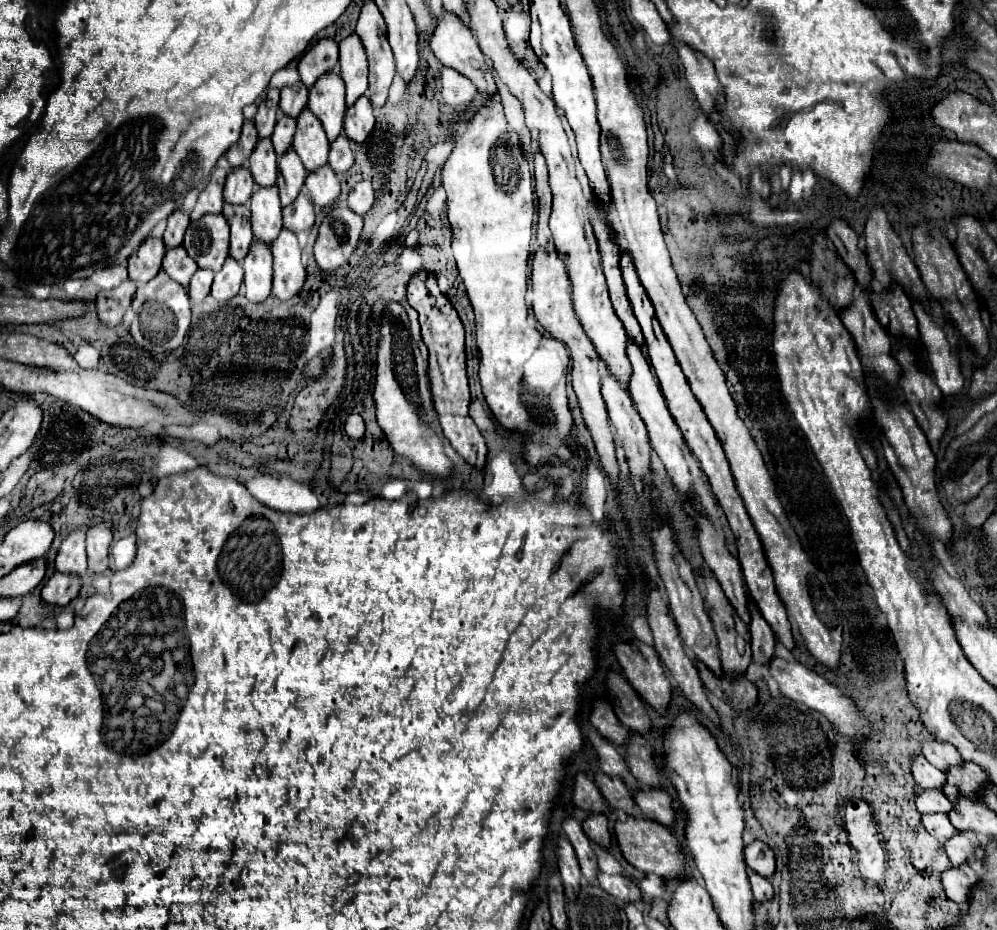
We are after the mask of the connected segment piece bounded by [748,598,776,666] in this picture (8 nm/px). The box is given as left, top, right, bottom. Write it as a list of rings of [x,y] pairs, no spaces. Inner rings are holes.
[[[750,598],[748,600],[748,612],[750,612],[750,634],[752,634],[752,652],[754,660],[758,664],[768,664],[768,658],[774,656],[774,632],[768,626],[768,622],[762,618],[756,602]]]

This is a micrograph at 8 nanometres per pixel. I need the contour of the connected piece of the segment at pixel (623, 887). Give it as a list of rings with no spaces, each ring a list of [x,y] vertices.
[[[600,872],[598,884],[600,884],[600,888],[604,888],[608,894],[620,898],[622,902],[638,902],[640,900],[638,886],[626,876],[610,876],[610,874]]]

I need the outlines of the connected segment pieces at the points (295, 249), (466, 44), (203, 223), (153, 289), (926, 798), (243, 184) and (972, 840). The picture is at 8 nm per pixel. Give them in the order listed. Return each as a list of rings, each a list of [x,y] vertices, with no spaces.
[[[282,228],[278,238],[272,242],[274,254],[274,286],[272,294],[280,300],[288,300],[302,288],[306,280],[306,270],[302,266],[300,246],[294,232]]]
[[[442,10],[436,20],[438,20],[436,30],[430,36],[430,50],[434,52],[434,56],[444,66],[450,66],[450,68],[458,70],[460,74],[464,74],[466,78],[470,78],[480,92],[496,94],[496,82],[494,82],[490,70],[488,70],[486,62],[484,62],[484,56],[482,56],[482,50],[478,48],[478,42],[474,40],[474,36],[472,36],[470,28],[464,24],[464,20],[458,18],[456,14],[448,12],[448,10]]]
[[[204,214],[200,220],[190,222],[190,226],[186,228],[184,248],[196,260],[198,266],[212,268],[214,272],[218,272],[228,256],[228,236],[230,236],[230,226],[228,226],[228,220],[224,218],[224,214]]]
[[[160,270],[150,282],[136,290],[132,308],[136,318],[130,326],[130,334],[144,350],[148,350],[150,354],[162,354],[182,344],[190,328],[190,298],[188,290],[176,280],[172,280],[164,270]]]
[[[918,788],[914,794],[914,802],[920,812],[944,812],[946,814],[948,806],[952,806],[952,802],[940,790],[934,790],[934,788],[928,788],[928,790]]]
[[[238,166],[234,168],[224,184],[224,200],[232,204],[246,204],[248,198],[254,192],[254,178],[248,170],[248,166]]]
[[[958,830],[954,836],[946,840],[942,846],[944,852],[948,854],[952,866],[960,866],[966,862],[968,854],[974,854],[974,848],[978,848],[980,842],[972,830]]]

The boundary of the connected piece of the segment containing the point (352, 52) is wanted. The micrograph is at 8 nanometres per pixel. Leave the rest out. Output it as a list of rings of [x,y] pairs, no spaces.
[[[358,34],[340,42],[340,76],[346,84],[346,104],[352,106],[368,90],[368,60]]]

